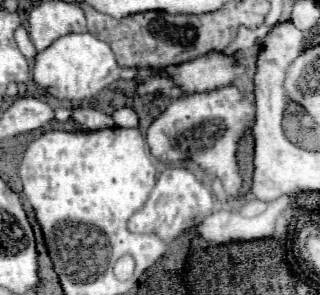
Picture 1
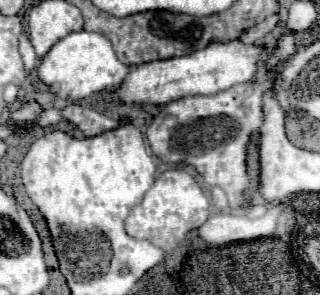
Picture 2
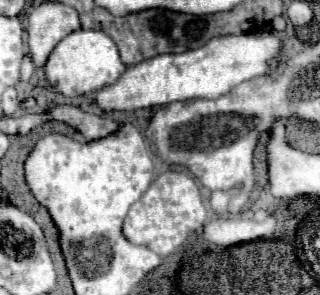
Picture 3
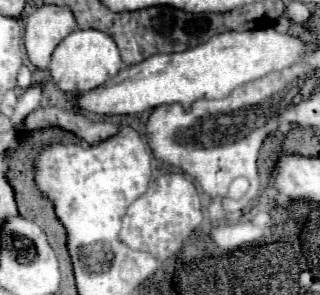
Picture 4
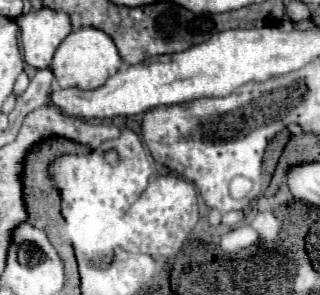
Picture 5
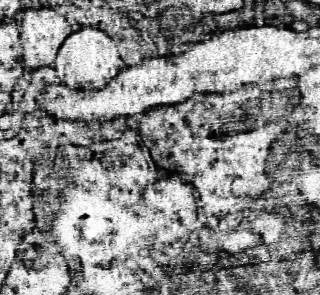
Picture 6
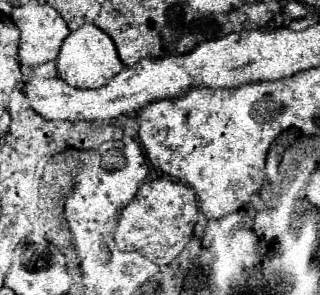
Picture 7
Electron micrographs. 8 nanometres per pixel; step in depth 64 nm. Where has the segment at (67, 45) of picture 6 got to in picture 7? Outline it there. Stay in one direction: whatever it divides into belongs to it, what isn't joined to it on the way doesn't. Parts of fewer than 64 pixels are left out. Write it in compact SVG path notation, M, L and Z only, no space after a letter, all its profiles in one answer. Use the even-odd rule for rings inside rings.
M82 24L78 30L68 34L68 38L62 44L56 66L58 76L74 88L102 88L112 76L124 70L124 64L118 58L114 42L94 24Z

